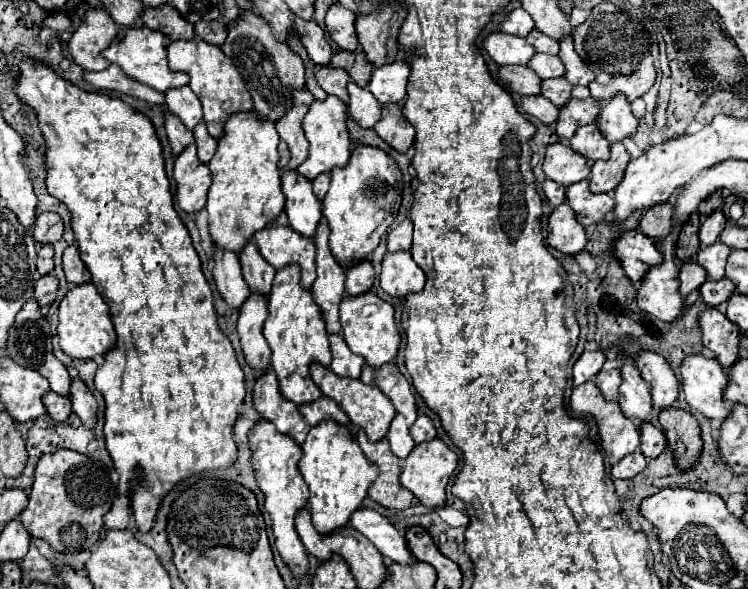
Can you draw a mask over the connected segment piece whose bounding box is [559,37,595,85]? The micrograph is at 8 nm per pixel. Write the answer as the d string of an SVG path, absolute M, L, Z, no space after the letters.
M565 37L565 41L561 41L561 51L559 51L561 61L567 67L567 75L565 79L571 85L589 85L595 79L595 73L583 63L583 59L575 53L573 49L573 39Z

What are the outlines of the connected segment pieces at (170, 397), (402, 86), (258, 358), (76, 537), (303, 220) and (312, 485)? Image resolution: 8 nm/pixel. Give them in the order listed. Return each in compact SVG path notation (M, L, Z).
M25 57L19 63L19 75L15 79L17 79L17 83L13 87L15 95L37 113L39 129L45 137L45 171L47 171L45 185L47 185L47 191L53 197L57 197L61 203L65 203L67 209L71 211L71 227L73 227L73 233L75 233L75 241L77 241L81 259L87 265L87 269L91 271L91 283L97 287L99 295L109 305L111 321L113 321L113 327L115 327L115 333L117 333L117 347L105 355L105 363L99 367L97 377L95 377L95 387L97 387L97 391L103 393L105 403L107 403L105 429L103 431L105 431L109 455L115 463L115 471L119 473L119 493L131 495L131 507L133 507L133 515L137 519L137 529L141 533L147 533L153 527L153 519L157 515L161 499L169 493L169 489L177 481L181 481L181 479L185 479L193 473L223 469L223 467L231 467L235 463L237 445L231 437L231 429L233 429L233 423L237 419L239 407L245 399L243 369L237 363L231 341L221 333L221 329L217 325L211 287L209 287L209 283L207 283L207 279L201 271L201 263L199 263L199 257L193 249L191 237L189 237L183 221L179 219L177 211L173 209L173 197L171 197L169 181L167 181L165 167L163 167L161 143L155 135L155 129L153 129L153 123L149 121L149 117L135 111L133 107L129 107L121 99L109 97L105 93L83 91L77 85L59 77L49 65L39 63L35 59L29 59L29 57Z
M401 57L393 65L383 65L373 69L369 91L381 105L397 103L403 105L407 95L407 77L409 77L409 63Z
M257 293L245 301L239 311L237 331L241 337L241 347L247 365L257 371L257 377L267 373L269 369L269 345L263 337L263 323L267 317L267 299L261 299Z
M57 449L39 459L29 505L21 513L21 523L31 537L45 539L59 553L91 551L103 531L103 515L117 495L117 475L103 463L69 449Z
M283 171L281 175L289 227L307 239L313 239L317 233L317 225L323 217L321 201L329 189L329 183L331 177L325 173L313 181L313 187L311 181L301 177L297 171Z
M335 421L311 427L309 437L303 443L299 471L311 493L309 507L313 525L321 535L331 535L333 531L347 527L353 511L361 507L363 499L367 497L369 485L377 477L377 467L367 461L351 433Z

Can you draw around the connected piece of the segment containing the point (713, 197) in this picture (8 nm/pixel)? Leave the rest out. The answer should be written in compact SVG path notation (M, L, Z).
M715 191L715 193L711 193L709 197L705 197L705 199L699 203L699 213L703 213L703 215L711 215L721 203L723 203L721 191Z

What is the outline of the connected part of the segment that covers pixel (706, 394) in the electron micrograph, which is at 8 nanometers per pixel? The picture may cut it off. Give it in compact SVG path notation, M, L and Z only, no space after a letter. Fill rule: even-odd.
M689 355L681 369L683 391L687 403L701 411L709 419L725 421L731 415L729 405L723 401L723 391L727 387L727 371L717 359L707 359L703 355Z

